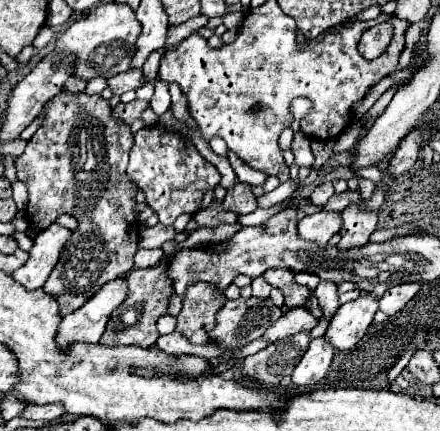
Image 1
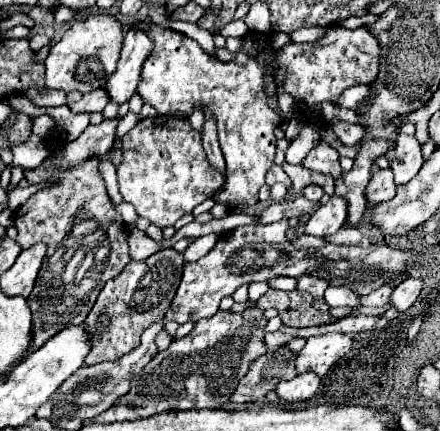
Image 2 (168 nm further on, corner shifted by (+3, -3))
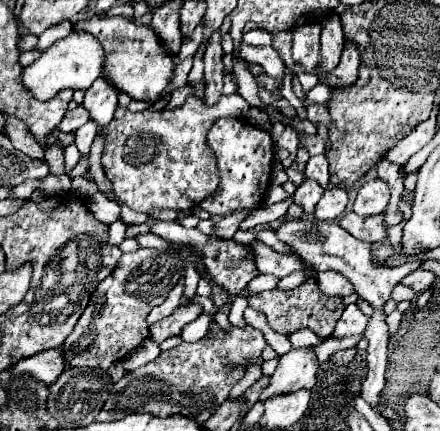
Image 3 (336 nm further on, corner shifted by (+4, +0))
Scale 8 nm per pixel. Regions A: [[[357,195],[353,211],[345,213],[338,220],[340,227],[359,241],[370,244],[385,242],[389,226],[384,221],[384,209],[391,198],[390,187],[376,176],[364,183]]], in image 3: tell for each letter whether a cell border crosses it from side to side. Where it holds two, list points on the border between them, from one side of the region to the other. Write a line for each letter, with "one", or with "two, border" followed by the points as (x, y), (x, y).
A: two, border (353, 209), (360, 215), (375, 215), (378, 212), (383, 212)

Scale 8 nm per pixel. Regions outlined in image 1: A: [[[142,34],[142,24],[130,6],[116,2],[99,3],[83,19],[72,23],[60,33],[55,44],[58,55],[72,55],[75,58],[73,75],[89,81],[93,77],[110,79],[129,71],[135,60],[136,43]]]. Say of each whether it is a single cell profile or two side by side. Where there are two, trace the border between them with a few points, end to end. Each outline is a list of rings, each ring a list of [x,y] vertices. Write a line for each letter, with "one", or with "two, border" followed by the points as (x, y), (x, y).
A: one

